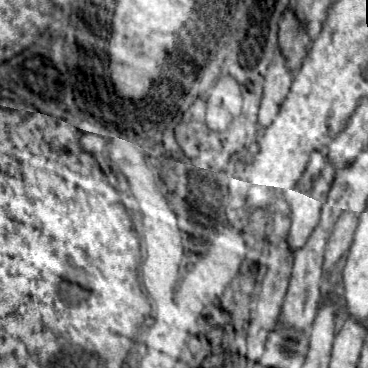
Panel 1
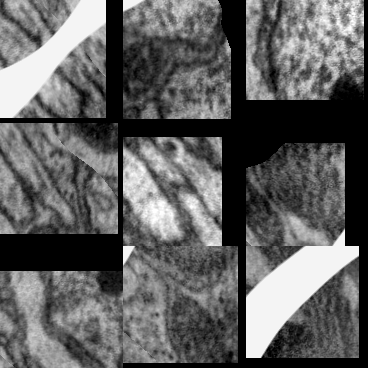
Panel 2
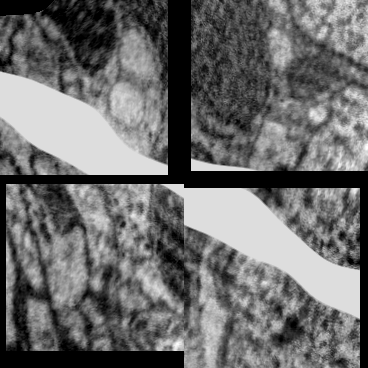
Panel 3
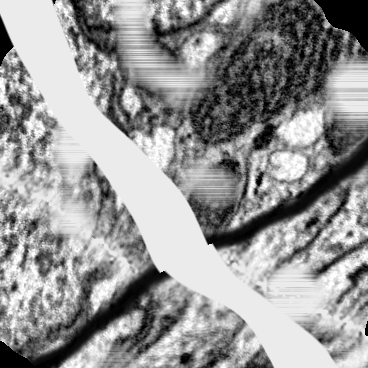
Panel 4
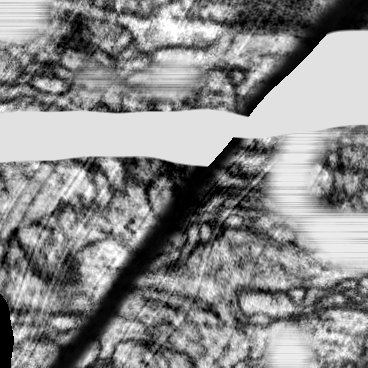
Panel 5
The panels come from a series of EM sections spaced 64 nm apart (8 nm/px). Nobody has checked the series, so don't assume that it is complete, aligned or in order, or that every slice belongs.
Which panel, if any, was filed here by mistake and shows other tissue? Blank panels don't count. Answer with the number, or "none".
5

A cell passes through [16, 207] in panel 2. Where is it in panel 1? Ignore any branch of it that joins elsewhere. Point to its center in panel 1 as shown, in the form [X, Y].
[299, 310]

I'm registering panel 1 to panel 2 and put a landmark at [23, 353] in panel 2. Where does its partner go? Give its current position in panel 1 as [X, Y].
[186, 330]

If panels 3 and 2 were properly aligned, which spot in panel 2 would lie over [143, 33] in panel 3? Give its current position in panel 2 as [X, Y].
[309, 210]

